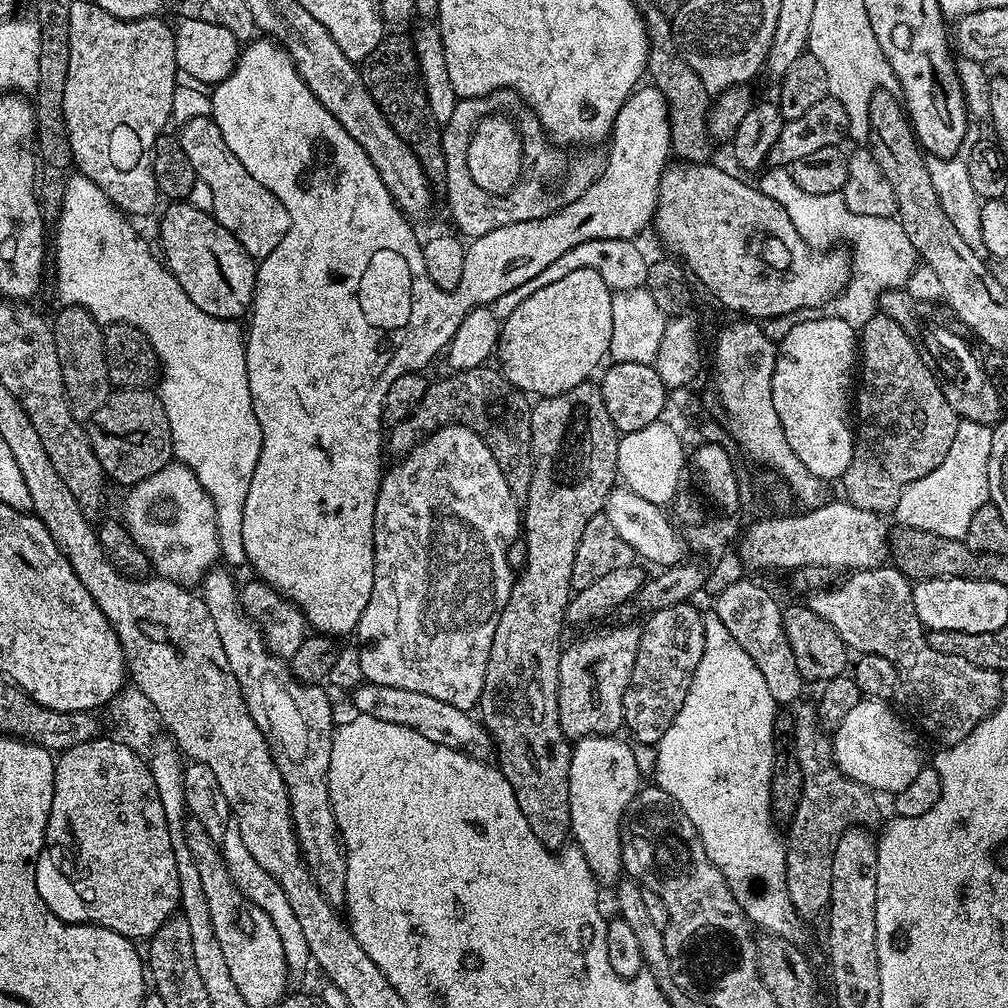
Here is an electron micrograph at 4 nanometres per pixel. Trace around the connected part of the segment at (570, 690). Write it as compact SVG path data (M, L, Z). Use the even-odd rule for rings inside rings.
M628 624L625 628L608 628L605 632L596 632L593 636L588 636L585 640L580 640L577 644L572 644L563 649L560 654L560 669L558 670L558 718L565 736L569 741L582 740L586 736L611 736L621 731L624 722L624 695L632 679L634 662L638 658L638 642L640 641L640 628L637 625Z

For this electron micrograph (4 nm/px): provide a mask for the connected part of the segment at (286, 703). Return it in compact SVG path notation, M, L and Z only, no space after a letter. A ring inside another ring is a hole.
M217 566L204 575L202 595L206 610L210 610L210 618L214 618L214 630L218 630L218 638L222 638L226 662L230 662L230 670L242 690L250 718L254 718L258 730L262 730L274 762L286 782L292 826L300 843L300 852L324 896L333 906L343 905L344 849L336 831L329 790L334 731L332 704L323 687L301 684L293 677L291 667L281 657L268 651L263 632L256 621L244 615L240 607L238 584L232 581L233 573L223 570L228 571Z

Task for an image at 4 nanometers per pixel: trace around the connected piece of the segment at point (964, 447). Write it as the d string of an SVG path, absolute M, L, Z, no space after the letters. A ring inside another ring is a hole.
M961 420L954 443L942 458L942 463L930 474L918 478L898 498L894 509L899 523L905 528L930 530L930 534L942 534L942 538L959 540L970 526L978 506L989 503L988 467L990 466L990 446L992 428L982 422Z

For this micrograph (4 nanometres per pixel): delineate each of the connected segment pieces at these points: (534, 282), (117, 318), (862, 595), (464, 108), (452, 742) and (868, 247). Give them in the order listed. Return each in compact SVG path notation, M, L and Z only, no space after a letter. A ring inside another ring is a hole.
M591 239L590 242L580 243L566 254L562 254L557 261L546 266L546 269L542 270L537 277L530 278L529 281L502 294L501 298L496 299L490 306L491 314L498 322L503 322L532 294L578 269L596 269L608 281L613 291L632 289L640 281L647 281L649 266L649 261L644 258L641 250L635 244L633 239Z
M79 174L69 175L64 186L64 200L61 202L60 215L54 221L54 227L56 227L56 288L60 291L65 305L79 304L95 320L99 320L101 325L129 324L142 330L142 334L146 334L150 346L156 352L159 367L162 369L158 376L158 395L166 410L166 418L170 422L173 457L179 463L187 464L191 468L192 473L200 479L201 486L212 500L212 507L216 509L216 529L220 539L223 563L225 565L233 564L233 566L228 565L233 569L245 567L248 564L248 555L242 546L242 510L246 506L246 490L250 490L250 478L254 474L254 466L258 466L258 454L262 450L262 426L258 426L258 418L254 414L254 406L250 398L250 382L246 370L246 354L244 353L246 336L242 328L239 328L241 325L237 321L214 318L210 314L206 314L206 310L198 310L198 306L194 306L194 302L190 302L190 298L186 298L186 290L182 290L182 286L178 286L171 270L157 257L156 261L152 257L151 250L136 237L132 224L133 221L117 210L106 198L106 194L102 190L98 190L98 186L94 182L90 182L90 178Z
M895 566L856 570L849 576L852 577L842 581L837 588L828 589L828 586L824 586L813 591L816 593L806 600L807 607L813 608L818 618L830 622L830 626L834 626L842 642L848 645L853 653L865 656L878 654L894 666L898 697L900 696L901 702L904 703L905 710L916 719L917 729L920 727L922 731L929 732L940 746L962 742L962 738L970 735L977 724L1000 704L1000 696L1006 691L1005 685L1000 685L1001 673L982 666L974 666L950 654L938 654L938 650L928 645L926 629L914 610L913 585Z
M468 96L457 99L454 114L451 115L448 124L443 125L440 133L440 145L444 152L444 186L446 186L448 212L452 215L457 228L455 231L461 237L475 238L482 234L490 234L490 230L496 230L499 226L532 221L555 212L552 198L548 200L542 194L526 194L526 184L522 184L521 176L517 178L513 188L504 195L492 195L480 189L471 178L467 156L473 127L493 111L492 102L494 102L492 96Z
M360 682L352 692L352 704L361 716L382 718L384 722L413 728L415 732L422 734L422 738L430 738L430 742L467 752L476 760L488 762L493 759L494 741L483 723L475 715L458 710L458 706L450 706L446 702L438 702L438 698L430 698L430 694L418 694L402 690L398 686Z
M769 167L761 171L759 176L758 191L766 198L778 202L782 210L790 214L794 230L798 230L809 249L827 249L832 246L827 244L834 243L839 236L846 243L852 244L850 279L835 297L834 315L854 329L863 328L877 311L881 294L903 289L918 264L914 246L910 246L910 238L906 238L906 230L902 230L900 221L890 216L854 214L854 210L846 206L844 197L840 194L806 194L806 190L795 185L792 173L787 167Z

